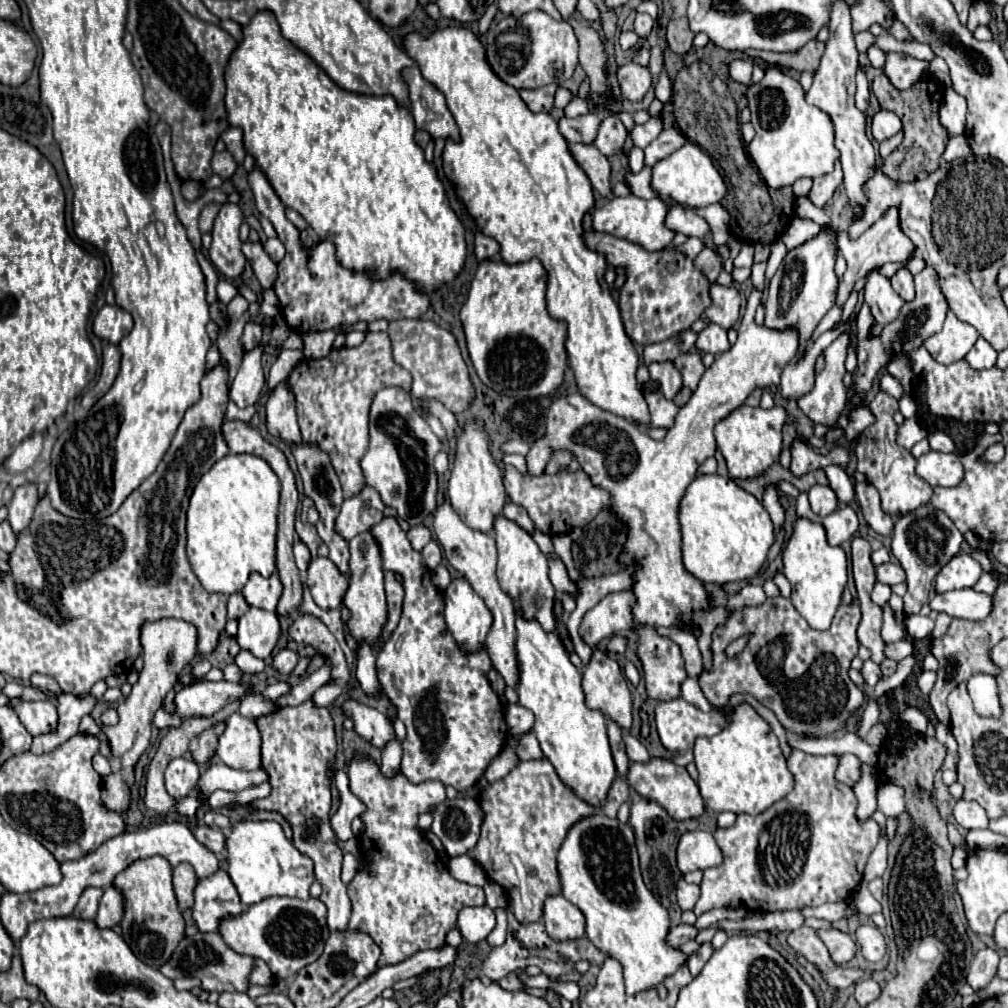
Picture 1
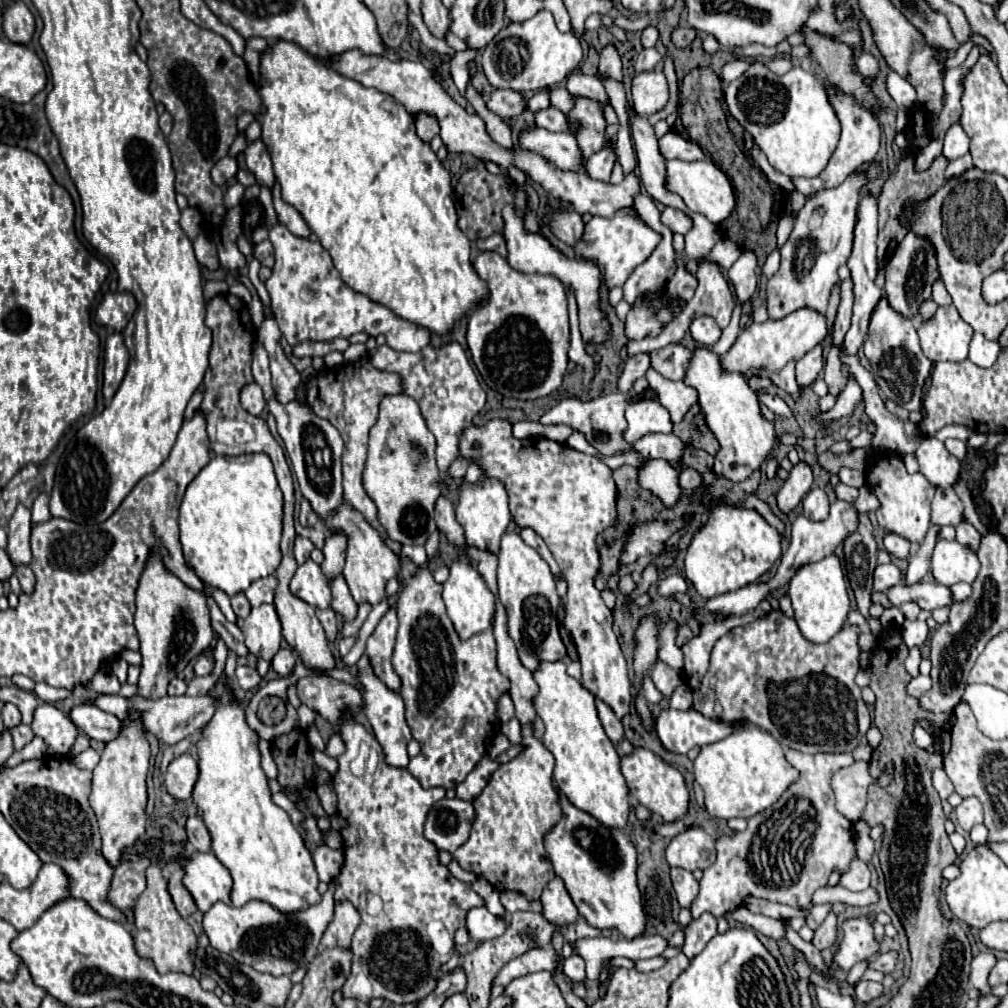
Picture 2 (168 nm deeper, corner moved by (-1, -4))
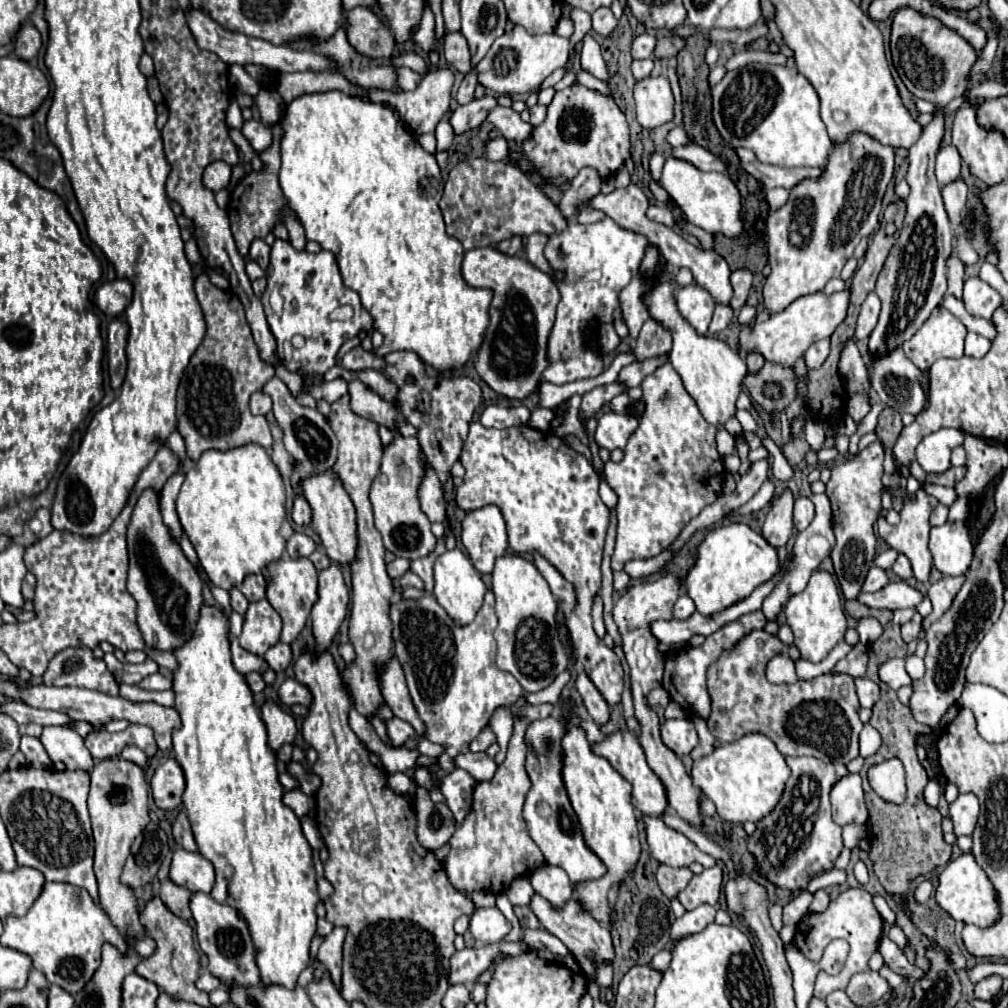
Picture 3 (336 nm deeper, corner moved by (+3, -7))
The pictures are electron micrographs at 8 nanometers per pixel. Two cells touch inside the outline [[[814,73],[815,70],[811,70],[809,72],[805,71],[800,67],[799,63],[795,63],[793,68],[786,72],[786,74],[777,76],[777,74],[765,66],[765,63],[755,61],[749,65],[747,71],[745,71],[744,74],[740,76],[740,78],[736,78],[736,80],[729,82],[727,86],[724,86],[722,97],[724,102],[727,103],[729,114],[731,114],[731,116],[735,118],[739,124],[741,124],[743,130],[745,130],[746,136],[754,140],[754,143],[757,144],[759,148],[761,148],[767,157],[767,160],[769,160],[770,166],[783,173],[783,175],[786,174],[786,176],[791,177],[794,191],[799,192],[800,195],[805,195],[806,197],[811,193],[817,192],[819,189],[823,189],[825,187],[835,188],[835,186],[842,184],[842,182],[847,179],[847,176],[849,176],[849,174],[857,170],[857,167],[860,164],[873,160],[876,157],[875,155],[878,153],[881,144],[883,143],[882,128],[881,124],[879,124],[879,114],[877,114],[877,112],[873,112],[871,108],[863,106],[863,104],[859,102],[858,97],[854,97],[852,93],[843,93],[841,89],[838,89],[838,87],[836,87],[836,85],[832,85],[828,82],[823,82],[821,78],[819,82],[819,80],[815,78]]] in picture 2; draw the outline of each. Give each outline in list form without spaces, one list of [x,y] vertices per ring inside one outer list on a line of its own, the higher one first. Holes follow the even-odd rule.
[[[755,61],[740,78],[723,88],[722,99],[727,103],[729,114],[741,124],[746,136],[761,148],[770,166],[789,177],[812,178],[822,173],[840,139],[839,120],[823,89],[823,80],[820,78],[819,82],[814,73],[815,70],[805,71],[795,63],[786,74],[777,76],[765,63]]]
[[[823,82],[823,89],[827,93],[827,98],[839,120],[840,139],[822,173],[812,178],[801,176],[791,177],[794,191],[806,197],[811,193],[817,192],[819,189],[825,187],[835,188],[835,186],[842,184],[849,174],[857,170],[860,164],[873,160],[883,143],[882,128],[881,124],[879,124],[879,114],[877,114],[877,112],[873,112],[871,108],[863,106],[863,104],[859,102],[858,97],[854,97],[852,93],[843,93],[836,85]]]

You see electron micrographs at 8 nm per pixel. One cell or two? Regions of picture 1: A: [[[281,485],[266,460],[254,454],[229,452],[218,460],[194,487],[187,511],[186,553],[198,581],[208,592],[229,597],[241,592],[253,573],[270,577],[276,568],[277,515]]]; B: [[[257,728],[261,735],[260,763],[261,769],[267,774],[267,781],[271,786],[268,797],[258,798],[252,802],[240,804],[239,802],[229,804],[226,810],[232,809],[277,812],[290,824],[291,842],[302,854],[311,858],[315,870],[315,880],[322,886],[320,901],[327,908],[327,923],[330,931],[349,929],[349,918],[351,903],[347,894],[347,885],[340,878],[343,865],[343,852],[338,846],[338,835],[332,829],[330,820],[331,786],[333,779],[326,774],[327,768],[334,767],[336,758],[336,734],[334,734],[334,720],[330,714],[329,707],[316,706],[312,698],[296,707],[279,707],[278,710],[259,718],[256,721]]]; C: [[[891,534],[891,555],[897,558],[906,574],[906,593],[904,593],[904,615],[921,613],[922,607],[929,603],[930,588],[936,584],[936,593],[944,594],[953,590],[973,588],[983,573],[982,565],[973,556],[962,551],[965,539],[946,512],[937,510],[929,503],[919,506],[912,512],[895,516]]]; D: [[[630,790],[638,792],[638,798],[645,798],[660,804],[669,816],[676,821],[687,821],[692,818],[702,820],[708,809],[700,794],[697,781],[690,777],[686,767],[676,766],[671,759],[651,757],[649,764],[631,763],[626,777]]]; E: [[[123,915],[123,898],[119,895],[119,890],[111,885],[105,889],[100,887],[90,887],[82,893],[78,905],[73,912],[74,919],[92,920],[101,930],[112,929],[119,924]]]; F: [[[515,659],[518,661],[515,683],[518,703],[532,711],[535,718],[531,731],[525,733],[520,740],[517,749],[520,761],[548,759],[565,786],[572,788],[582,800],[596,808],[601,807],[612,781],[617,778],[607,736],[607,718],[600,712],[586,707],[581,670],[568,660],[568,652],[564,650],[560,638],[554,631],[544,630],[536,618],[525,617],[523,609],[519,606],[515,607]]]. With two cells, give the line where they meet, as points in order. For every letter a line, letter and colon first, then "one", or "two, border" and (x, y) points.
A: one
B: one
C: two, border (963, 551), (958, 553), (935, 576), (935, 581)
D: one
E: two, border (103, 889), (98, 905), (93, 921)
F: two, border (530, 732), (537, 739), (546, 759)

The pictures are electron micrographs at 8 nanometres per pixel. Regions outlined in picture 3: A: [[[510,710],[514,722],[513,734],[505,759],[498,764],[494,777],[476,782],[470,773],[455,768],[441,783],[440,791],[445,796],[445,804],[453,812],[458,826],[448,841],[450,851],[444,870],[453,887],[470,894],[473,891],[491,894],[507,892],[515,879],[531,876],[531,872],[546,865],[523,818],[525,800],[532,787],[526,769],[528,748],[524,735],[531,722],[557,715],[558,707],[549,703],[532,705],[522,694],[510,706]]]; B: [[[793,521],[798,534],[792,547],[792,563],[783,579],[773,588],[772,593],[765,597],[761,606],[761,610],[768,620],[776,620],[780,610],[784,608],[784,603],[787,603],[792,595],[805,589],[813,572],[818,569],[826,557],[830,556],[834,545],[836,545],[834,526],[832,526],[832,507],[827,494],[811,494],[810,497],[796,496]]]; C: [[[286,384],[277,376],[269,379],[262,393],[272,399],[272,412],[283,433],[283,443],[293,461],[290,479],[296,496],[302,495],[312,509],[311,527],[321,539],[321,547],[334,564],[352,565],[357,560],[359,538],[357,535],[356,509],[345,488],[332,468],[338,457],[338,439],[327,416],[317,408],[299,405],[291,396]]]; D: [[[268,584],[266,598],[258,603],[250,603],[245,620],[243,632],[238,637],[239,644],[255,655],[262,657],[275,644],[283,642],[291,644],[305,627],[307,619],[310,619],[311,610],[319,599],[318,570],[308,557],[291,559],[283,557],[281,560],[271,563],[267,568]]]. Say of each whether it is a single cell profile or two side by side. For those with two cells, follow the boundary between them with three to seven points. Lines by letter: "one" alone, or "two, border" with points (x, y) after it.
A: two, border (476, 782), (472, 792), (470, 808), (458, 826)
B: two, border (810, 497), (814, 505), (814, 517), (803, 530), (798, 532)
C: two, border (331, 470), (327, 469), (317, 472), (303, 479), (299, 483), (299, 488), (304, 495)
D: two, border (266, 597), (282, 620), (281, 633), (279, 635), (280, 641)

